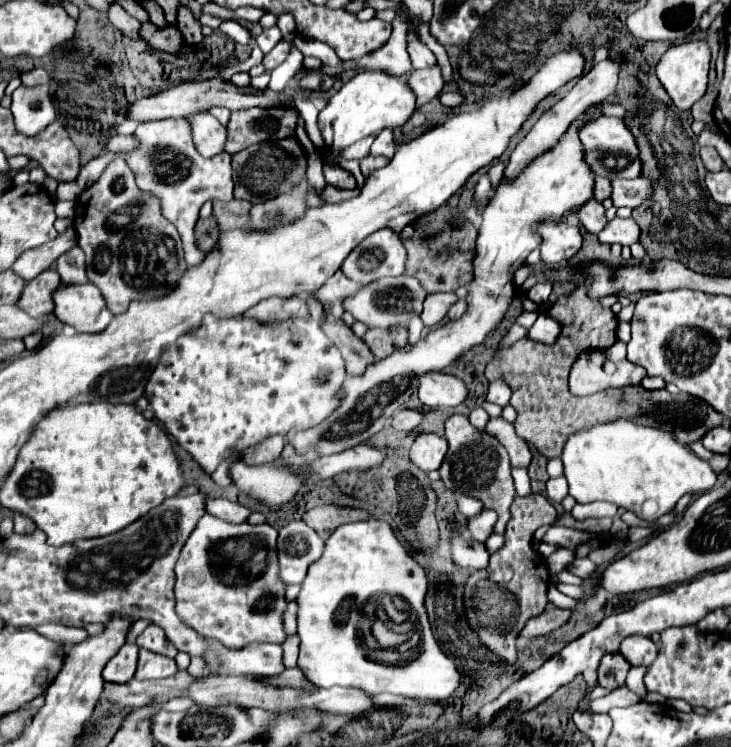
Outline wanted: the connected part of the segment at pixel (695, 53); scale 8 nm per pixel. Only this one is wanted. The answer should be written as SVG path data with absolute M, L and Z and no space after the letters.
M691 41L691 43L677 45L677 47L669 47L663 53L657 65L657 77L661 85L667 89L677 109L681 111L691 109L705 95L707 81L709 81L709 65L711 65L711 51L705 41Z

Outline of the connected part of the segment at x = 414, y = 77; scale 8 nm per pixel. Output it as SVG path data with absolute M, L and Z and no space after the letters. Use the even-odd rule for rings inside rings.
M431 67L431 69L415 71L415 73L411 73L407 77L407 83L409 83L411 91L415 93L417 107L421 107L423 103L429 103L435 95L439 95L439 91L443 87L441 69L439 67Z

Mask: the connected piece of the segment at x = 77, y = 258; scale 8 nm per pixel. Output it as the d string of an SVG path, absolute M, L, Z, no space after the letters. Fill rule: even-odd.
M73 247L71 251L63 253L55 261L55 269L61 275L63 283L89 283L85 273L85 255L79 247Z

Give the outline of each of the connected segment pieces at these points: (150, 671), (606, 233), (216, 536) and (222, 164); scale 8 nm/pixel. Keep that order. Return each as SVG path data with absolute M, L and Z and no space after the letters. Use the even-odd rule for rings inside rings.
M139 649L139 665L135 679L157 679L157 677L169 677L175 675L177 663L175 659L167 659L165 655L155 655L153 651Z
M615 217L607 223L607 227L599 233L601 243L621 243L621 245L631 245L639 239L639 227L633 219L621 219Z
M207 513L189 535L175 575L177 613L203 637L217 639L233 651L247 643L283 643L287 639L283 627L287 599L285 583L279 579L275 527L267 523L235 525Z
M149 121L139 125L135 135L141 139L141 147L131 153L123 153L125 161L133 169L139 189L149 191L161 199L163 215L181 233L187 265L195 267L195 263L201 263L203 255L207 255L207 251L197 245L195 237L199 209L205 201L229 201L233 198L235 184L232 177L232 156L219 153L211 159L203 159L203 155L195 151L195 143L191 141L191 129L185 127L185 121L181 121L181 125L179 121L175 121L175 125L167 125L165 121ZM167 153L171 155L171 159L165 159Z

